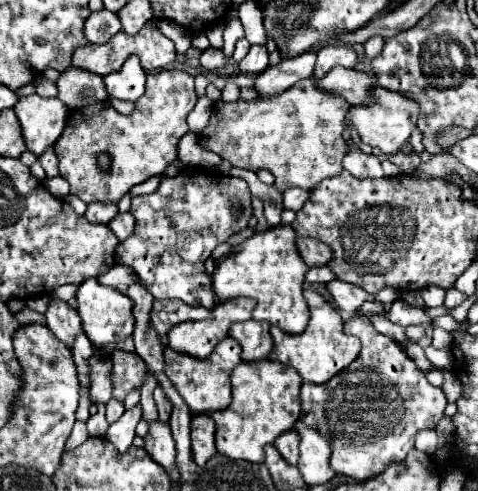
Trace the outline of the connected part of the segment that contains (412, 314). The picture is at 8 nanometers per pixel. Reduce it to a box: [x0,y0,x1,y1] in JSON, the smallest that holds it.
[358,301,430,327]

